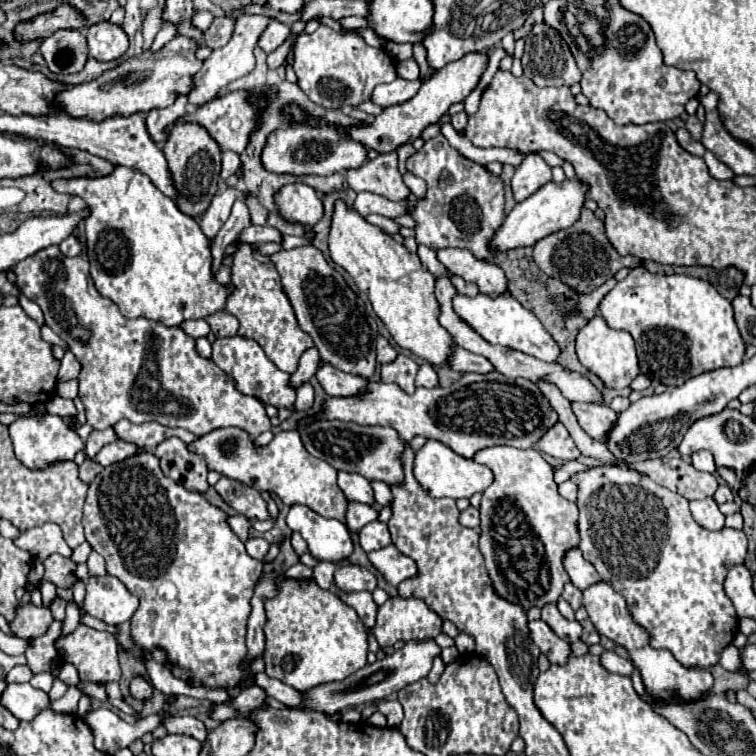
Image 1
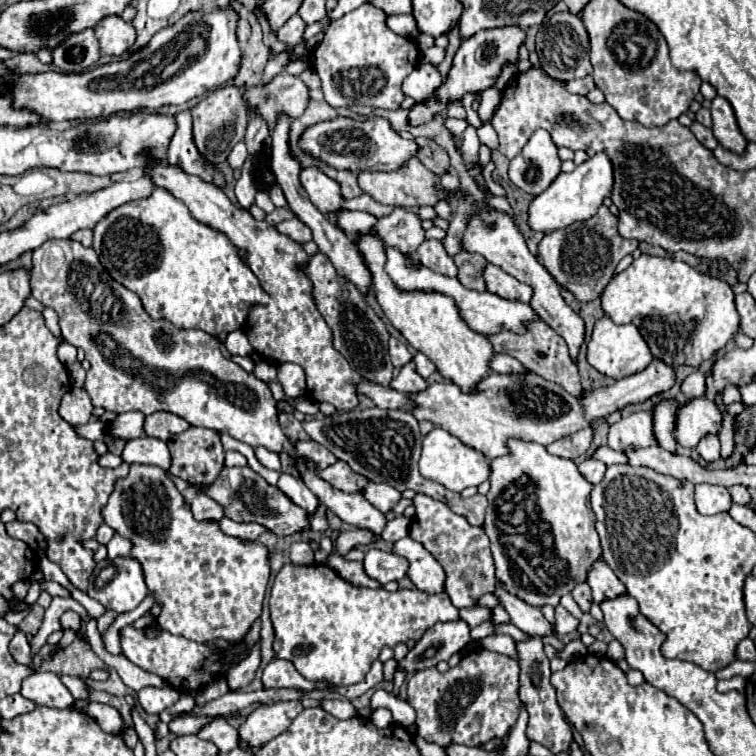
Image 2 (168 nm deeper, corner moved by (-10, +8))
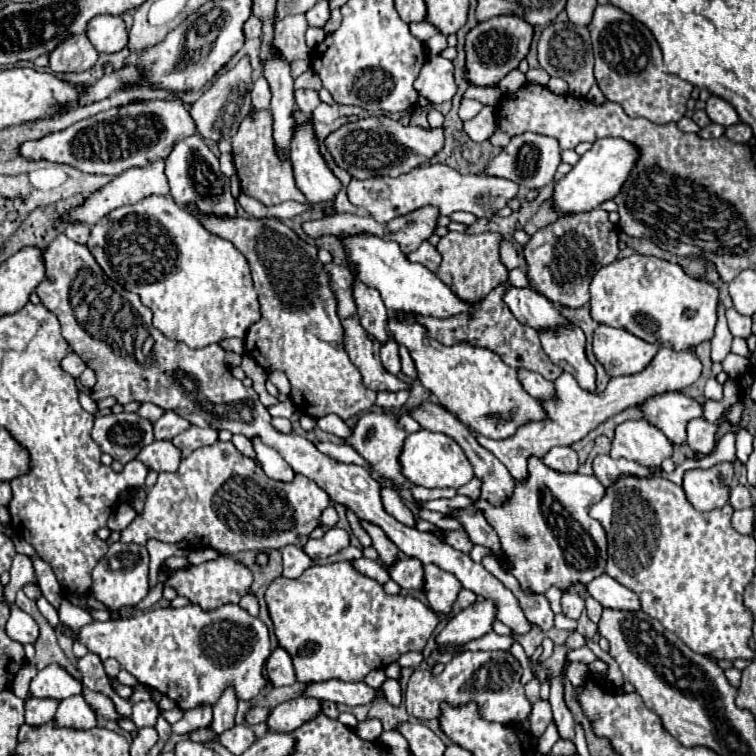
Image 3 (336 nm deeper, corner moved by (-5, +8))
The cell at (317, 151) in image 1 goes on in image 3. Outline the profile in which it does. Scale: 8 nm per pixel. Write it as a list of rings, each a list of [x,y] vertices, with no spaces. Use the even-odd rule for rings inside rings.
[[[368,116],[356,122],[344,124],[340,130],[326,138],[326,146],[334,156],[336,164],[348,170],[354,178],[366,180],[374,176],[400,176],[412,168],[428,162],[444,146],[442,128],[402,126],[388,116]]]

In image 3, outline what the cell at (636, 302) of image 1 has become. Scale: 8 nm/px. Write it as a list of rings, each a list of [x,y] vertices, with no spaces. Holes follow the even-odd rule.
[[[644,254],[602,266],[590,282],[590,316],[598,324],[624,328],[646,342],[676,350],[694,348],[714,336],[716,304],[718,288],[688,276],[678,264]]]

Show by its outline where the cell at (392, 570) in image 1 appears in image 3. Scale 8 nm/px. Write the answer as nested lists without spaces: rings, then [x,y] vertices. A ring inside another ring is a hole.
[[[424,566],[424,592],[434,612],[450,614],[460,590],[462,584],[454,578],[454,574],[438,570],[438,566]]]

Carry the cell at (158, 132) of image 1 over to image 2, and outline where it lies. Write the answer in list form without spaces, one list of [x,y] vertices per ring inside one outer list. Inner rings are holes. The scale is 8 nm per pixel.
[[[191,110],[177,112],[175,122],[177,122],[177,130],[169,142],[167,162],[169,164],[181,164],[187,174],[195,174],[195,176],[201,176],[205,182],[213,182],[215,186],[223,186],[225,184],[223,174],[215,166],[207,164],[193,144]]]

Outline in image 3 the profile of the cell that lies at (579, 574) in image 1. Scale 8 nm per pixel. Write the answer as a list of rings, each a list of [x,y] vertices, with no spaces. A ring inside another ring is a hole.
[[[602,574],[602,576],[594,578],[588,584],[588,592],[604,608],[612,608],[612,610],[642,610],[642,606],[638,602],[638,596],[632,590],[628,590],[626,586],[622,586],[620,582],[616,582],[614,578],[610,578],[608,574]]]

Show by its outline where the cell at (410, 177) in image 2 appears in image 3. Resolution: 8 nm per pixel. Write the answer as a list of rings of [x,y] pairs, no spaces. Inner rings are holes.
[[[444,164],[418,166],[412,172],[400,174],[396,178],[390,178],[390,176],[376,176],[368,180],[354,178],[348,184],[348,200],[354,206],[364,208],[380,224],[386,224],[422,206],[436,206],[444,216],[450,216],[452,212],[462,210],[462,212],[472,212],[478,218],[492,218],[494,214],[498,214],[498,210],[508,206],[510,200],[518,198],[518,194],[520,194],[520,186],[512,180],[482,176],[482,174],[464,176]]]

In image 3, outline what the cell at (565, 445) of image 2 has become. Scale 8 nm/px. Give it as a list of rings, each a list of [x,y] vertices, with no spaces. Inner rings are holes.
[[[560,446],[560,448],[552,448],[544,460],[542,460],[546,466],[550,466],[552,470],[558,470],[558,472],[576,472],[578,470],[578,456],[576,452],[570,448],[570,446]]]

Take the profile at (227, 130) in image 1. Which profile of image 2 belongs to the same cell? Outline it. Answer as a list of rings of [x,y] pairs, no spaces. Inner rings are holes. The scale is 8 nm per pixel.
[[[281,72],[269,84],[245,88],[243,100],[247,102],[249,114],[261,116],[271,132],[275,114],[291,114],[291,120],[295,120],[305,112],[309,90],[297,76]]]

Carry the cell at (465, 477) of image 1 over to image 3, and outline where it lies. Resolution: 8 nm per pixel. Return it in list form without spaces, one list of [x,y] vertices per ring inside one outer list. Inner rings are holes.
[[[418,430],[414,434],[406,436],[406,442],[402,444],[402,458],[398,458],[402,462],[402,474],[408,482],[412,482],[414,486],[426,486],[426,488],[458,488],[466,482],[472,480],[474,472],[472,466],[466,458],[466,454],[462,452],[462,448],[446,434],[438,434],[438,432],[430,432],[430,430]]]

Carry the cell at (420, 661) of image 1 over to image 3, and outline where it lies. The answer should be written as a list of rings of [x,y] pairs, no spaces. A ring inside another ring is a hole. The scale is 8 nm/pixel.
[[[478,600],[478,602],[470,604],[468,608],[460,610],[454,618],[450,618],[448,626],[440,632],[436,642],[438,644],[464,644],[464,642],[470,642],[474,638],[480,638],[480,636],[492,632],[492,624],[496,622],[496,612],[498,610],[494,606],[494,602],[490,602],[490,600]]]

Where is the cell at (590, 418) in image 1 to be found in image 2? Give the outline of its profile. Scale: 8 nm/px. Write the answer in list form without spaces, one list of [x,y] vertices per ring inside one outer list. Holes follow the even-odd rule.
[[[643,410],[633,412],[609,426],[609,448],[619,452],[619,450],[625,450],[629,444],[635,444],[639,448],[655,446],[649,412],[643,412]]]

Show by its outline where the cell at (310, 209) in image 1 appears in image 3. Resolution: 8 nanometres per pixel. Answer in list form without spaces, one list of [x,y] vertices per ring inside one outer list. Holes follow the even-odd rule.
[[[310,120],[296,122],[294,126],[290,162],[294,166],[296,184],[308,202],[332,202],[336,198],[342,184],[320,154],[318,138]]]

